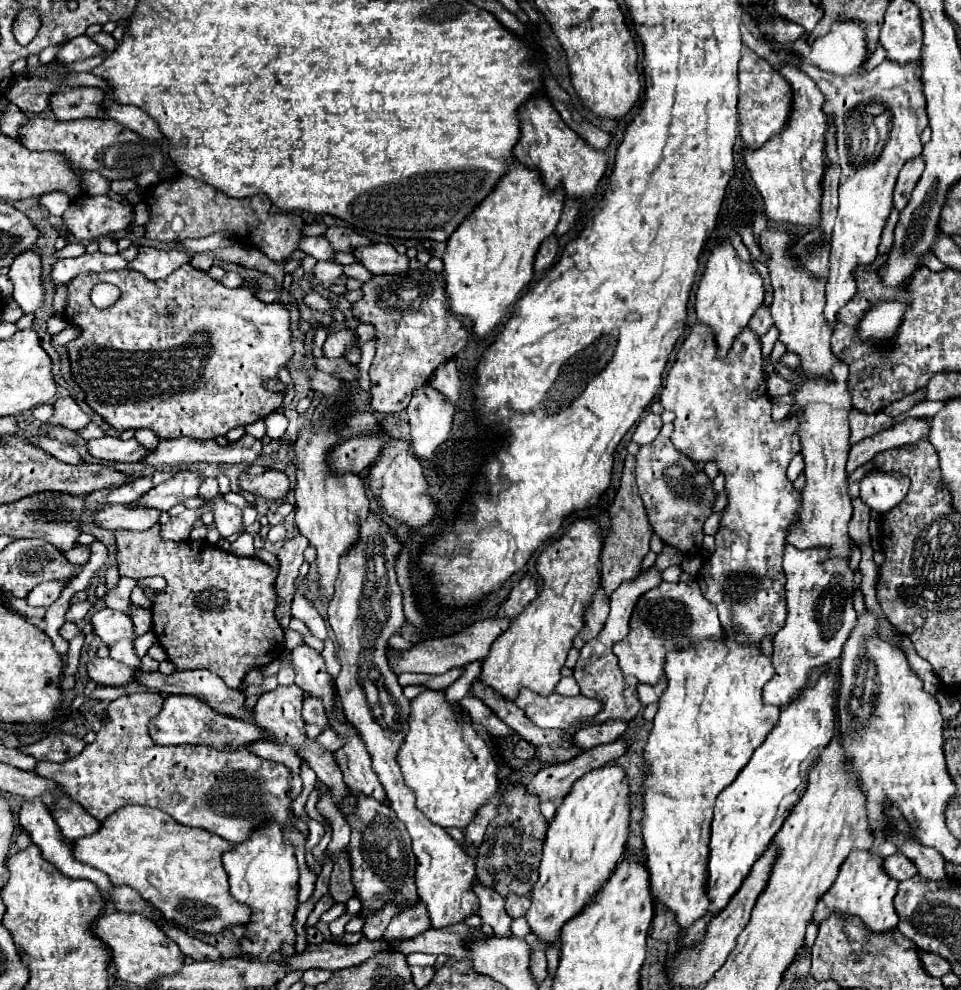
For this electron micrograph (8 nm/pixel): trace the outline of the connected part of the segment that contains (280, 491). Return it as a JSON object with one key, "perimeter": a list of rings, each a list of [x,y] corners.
{"perimeter":[[[266,469],[262,475],[256,475],[256,477],[252,477],[250,473],[242,473],[240,489],[266,499],[284,499],[292,491],[290,479],[286,477],[286,473],[276,469]]]}

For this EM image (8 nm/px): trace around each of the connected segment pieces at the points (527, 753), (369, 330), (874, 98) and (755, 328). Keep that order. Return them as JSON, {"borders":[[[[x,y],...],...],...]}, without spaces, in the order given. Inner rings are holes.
{"borders":[[[[520,739],[518,743],[516,743],[516,747],[514,747],[514,755],[516,757],[520,757],[520,759],[532,759],[534,755],[536,755],[536,749],[532,747],[532,745],[528,745],[528,741],[524,741],[524,739]]],[[[360,323],[360,325],[356,327],[356,335],[358,335],[358,341],[360,341],[360,343],[366,343],[366,341],[370,341],[370,339],[376,335],[376,329],[374,329],[374,325],[370,325],[370,323]]],[[[752,19],[742,23],[742,41],[758,55],[764,57],[772,67],[798,65],[808,77],[812,77],[818,89],[826,97],[824,113],[836,127],[836,145],[840,157],[840,205],[836,225],[832,229],[832,251],[830,251],[830,275],[826,283],[826,307],[824,317],[830,329],[838,323],[838,311],[856,295],[856,269],[872,265],[878,257],[878,243],[884,229],[884,221],[890,215],[892,189],[902,165],[922,155],[920,133],[928,125],[924,111],[924,93],[920,85],[920,65],[900,65],[896,61],[882,61],[876,69],[852,75],[836,77],[822,73],[808,65],[794,53],[778,49],[764,37],[760,27]],[[870,131],[876,131],[874,133]]],[[[762,305],[762,307],[760,307],[760,313],[756,313],[756,317],[752,317],[752,321],[748,323],[748,329],[750,329],[754,335],[762,337],[762,335],[768,333],[770,327],[772,327],[772,317],[770,317],[770,313],[768,313],[768,307]]]]}

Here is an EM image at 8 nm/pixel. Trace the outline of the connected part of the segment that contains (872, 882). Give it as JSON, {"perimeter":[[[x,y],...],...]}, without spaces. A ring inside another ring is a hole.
{"perimeter":[[[852,851],[844,865],[840,867],[840,873],[820,899],[820,905],[816,907],[816,917],[814,923],[820,925],[824,919],[828,919],[832,913],[840,915],[850,915],[850,917],[860,917],[862,923],[872,931],[872,933],[890,933],[898,927],[898,915],[894,911],[892,899],[896,895],[898,881],[890,879],[884,869],[882,869],[882,857],[874,857],[868,851]]]}

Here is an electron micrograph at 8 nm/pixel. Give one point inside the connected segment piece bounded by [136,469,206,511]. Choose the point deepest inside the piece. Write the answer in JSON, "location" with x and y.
{"location":[184,484]}

